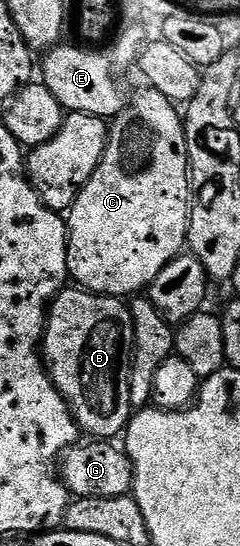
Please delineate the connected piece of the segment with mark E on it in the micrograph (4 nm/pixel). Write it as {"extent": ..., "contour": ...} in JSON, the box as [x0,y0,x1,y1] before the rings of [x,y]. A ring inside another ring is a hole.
{"extent":[42,43,126,119],"contour":[[[61,43],[55,49],[49,49],[43,54],[44,77],[42,84],[51,91],[54,99],[68,113],[89,113],[105,119],[115,119],[120,116],[126,104],[124,89],[116,82],[114,65],[106,56],[91,53],[88,49],[79,49],[76,45]]]}

